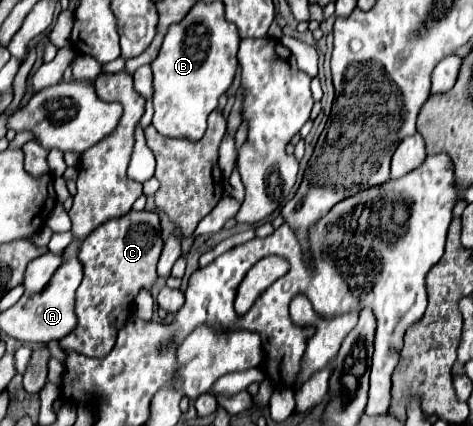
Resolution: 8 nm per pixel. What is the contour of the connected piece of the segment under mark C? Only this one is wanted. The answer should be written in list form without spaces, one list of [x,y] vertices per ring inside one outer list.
[[[129,211],[129,215],[123,215],[121,219],[109,219],[85,239],[81,245],[81,263],[85,275],[75,295],[75,313],[79,323],[67,337],[59,341],[63,351],[79,351],[83,355],[97,357],[107,355],[113,349],[117,331],[129,317],[137,291],[141,287],[149,289],[157,279],[155,267],[161,249],[163,241],[159,217],[153,211]]]

